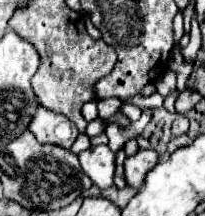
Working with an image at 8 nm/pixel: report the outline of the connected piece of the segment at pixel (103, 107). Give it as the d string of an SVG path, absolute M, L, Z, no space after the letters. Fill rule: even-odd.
M101 99L101 101L97 101L97 105L99 105L99 117L107 119L123 105L123 101L119 101L119 99Z

